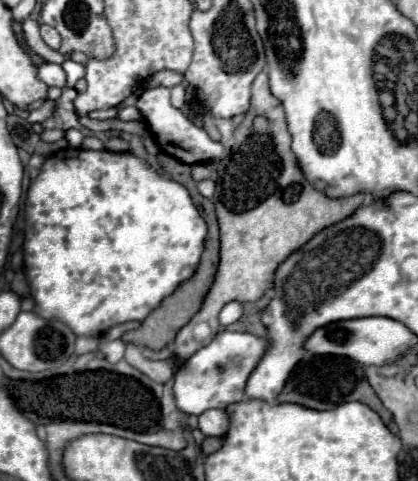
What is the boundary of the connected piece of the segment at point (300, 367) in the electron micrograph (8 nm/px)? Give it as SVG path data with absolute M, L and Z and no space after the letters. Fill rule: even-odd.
M306 357L306 359L302 359L294 367L292 375L288 377L288 381L284 385L284 391L278 397L278 403L296 403L296 405L304 405L304 407L316 409L316 411L334 409L348 401L360 401L360 403L368 405L372 411L376 411L382 417L384 425L394 435L398 433L398 427L396 427L390 411L380 403L380 399L368 385L368 381L364 377L364 369L348 357L344 357L344 359L338 359L338 357ZM342 365L344 365L344 377L342 377Z

